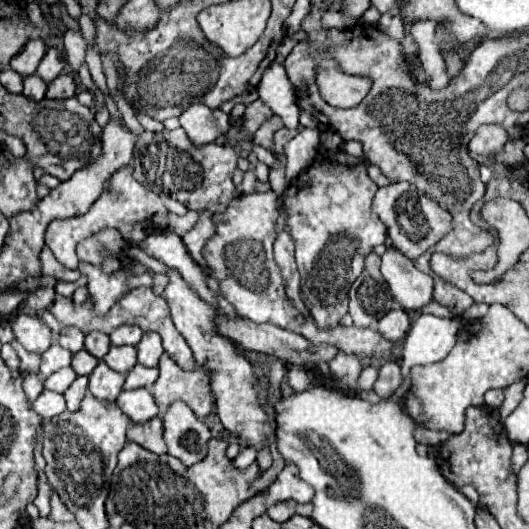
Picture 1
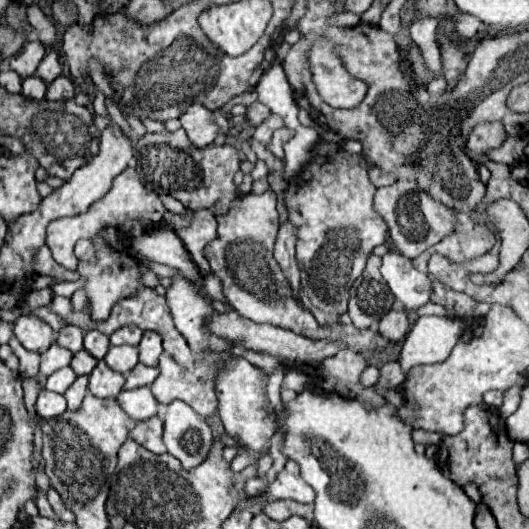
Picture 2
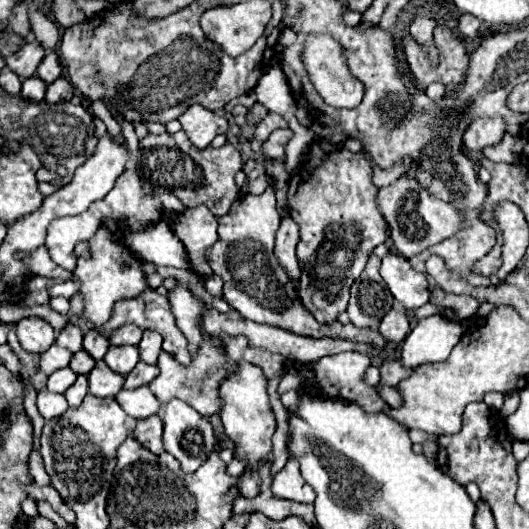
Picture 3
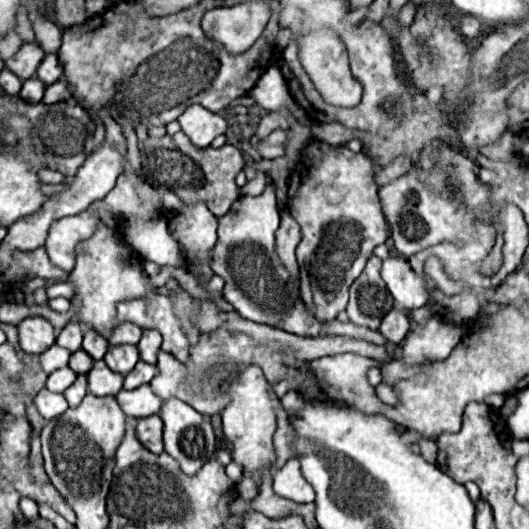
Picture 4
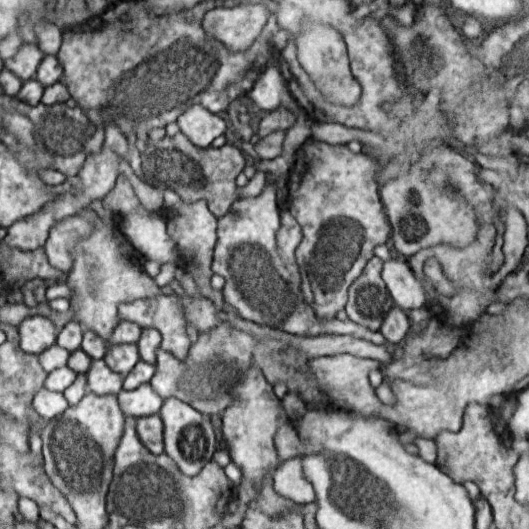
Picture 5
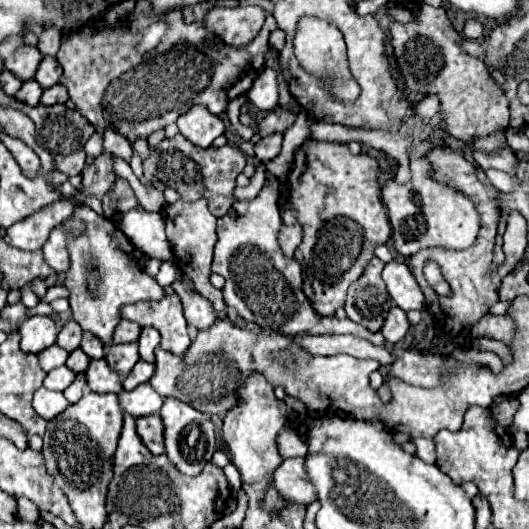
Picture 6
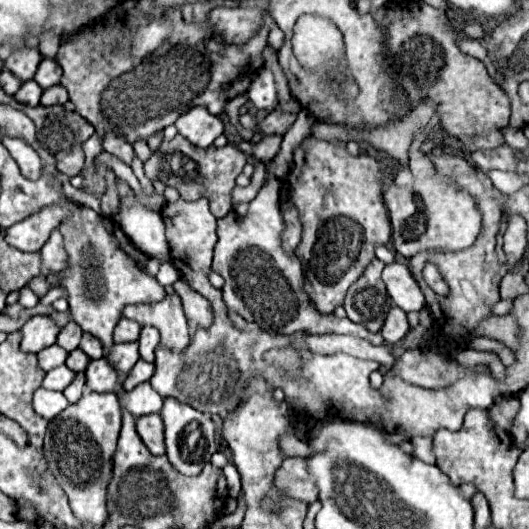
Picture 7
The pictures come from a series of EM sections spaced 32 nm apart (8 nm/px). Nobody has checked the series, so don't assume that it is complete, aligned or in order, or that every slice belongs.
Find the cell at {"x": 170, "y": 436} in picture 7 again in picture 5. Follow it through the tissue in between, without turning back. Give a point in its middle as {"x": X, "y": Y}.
{"x": 190, "y": 438}

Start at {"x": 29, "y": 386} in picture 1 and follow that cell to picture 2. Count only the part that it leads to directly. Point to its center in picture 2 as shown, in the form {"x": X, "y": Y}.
{"x": 31, "y": 387}

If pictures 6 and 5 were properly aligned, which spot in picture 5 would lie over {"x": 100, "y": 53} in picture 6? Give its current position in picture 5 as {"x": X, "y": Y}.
{"x": 100, "y": 53}

